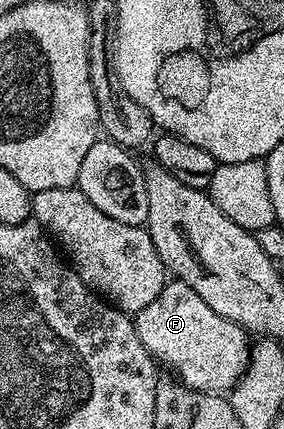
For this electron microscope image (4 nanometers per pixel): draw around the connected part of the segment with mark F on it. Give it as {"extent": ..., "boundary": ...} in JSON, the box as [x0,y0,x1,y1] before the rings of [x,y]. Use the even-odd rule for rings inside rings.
{"extent":[135,278,250,393],"boundary":[[[175,278],[164,285],[162,294],[141,312],[135,313],[136,333],[152,359],[173,368],[181,384],[199,392],[227,393],[244,376],[250,359],[250,336],[240,325],[214,314],[186,282]]]}

